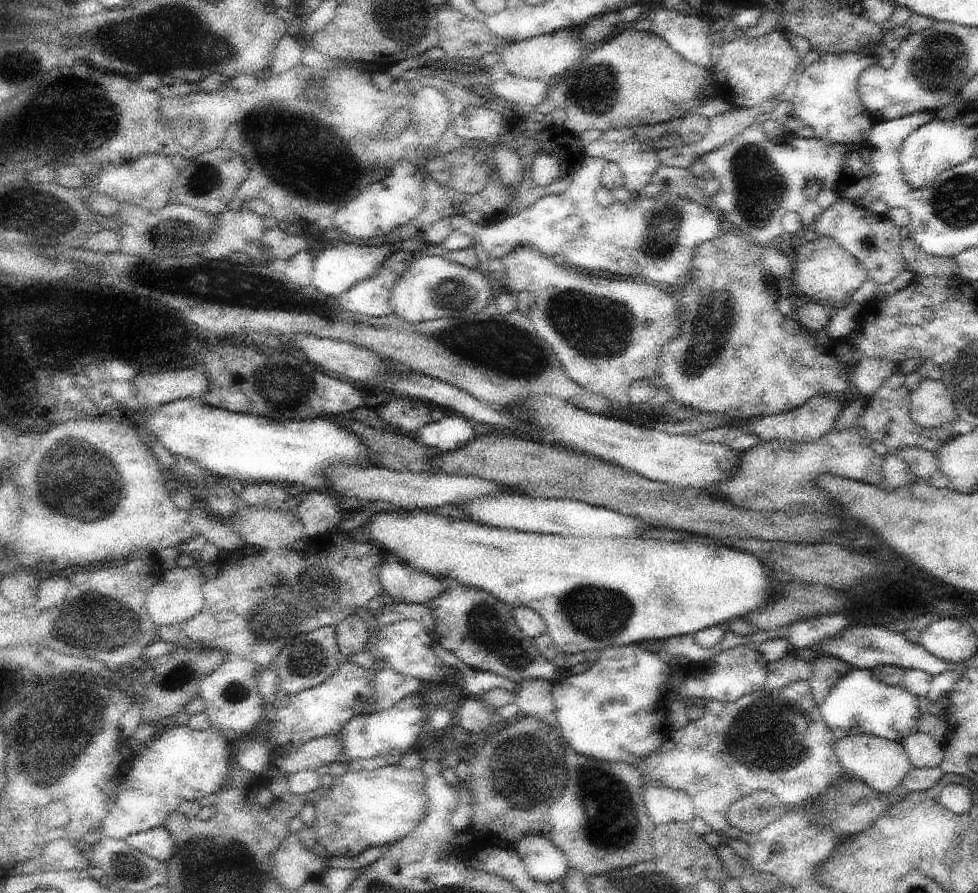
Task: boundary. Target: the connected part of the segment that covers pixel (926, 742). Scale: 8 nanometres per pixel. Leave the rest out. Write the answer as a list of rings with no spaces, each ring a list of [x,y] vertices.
[[[919,730],[909,734],[901,742],[913,767],[922,769],[938,767],[944,756],[944,749],[931,734]]]

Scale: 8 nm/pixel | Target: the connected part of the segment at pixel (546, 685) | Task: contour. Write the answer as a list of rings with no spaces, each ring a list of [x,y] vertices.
[[[536,679],[520,682],[514,702],[519,710],[548,722],[552,728],[559,728],[555,700],[552,694],[552,682]]]

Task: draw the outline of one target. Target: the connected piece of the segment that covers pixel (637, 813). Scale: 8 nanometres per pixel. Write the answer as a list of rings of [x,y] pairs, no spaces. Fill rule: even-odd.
[[[566,740],[562,742],[568,782],[562,796],[550,807],[551,841],[566,855],[570,867],[586,876],[600,876],[614,870],[624,870],[654,858],[652,832],[654,821],[648,816],[644,804],[644,777],[637,766],[623,762],[604,762],[586,758],[574,752]]]

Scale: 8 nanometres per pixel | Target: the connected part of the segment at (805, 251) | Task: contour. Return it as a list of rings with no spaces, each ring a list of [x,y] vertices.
[[[820,234],[815,239],[804,240],[796,258],[796,272],[798,272],[800,290],[816,302],[848,300],[864,282],[870,279],[866,266],[858,258],[852,256],[834,238]]]

